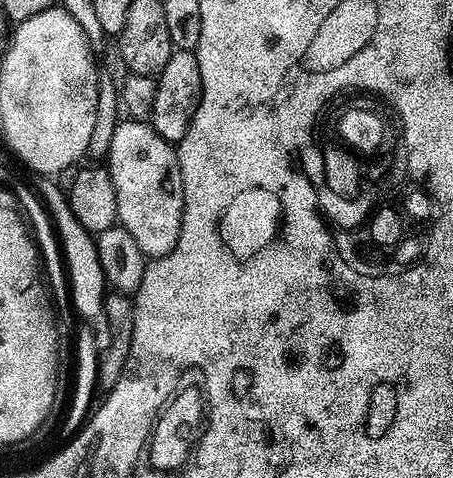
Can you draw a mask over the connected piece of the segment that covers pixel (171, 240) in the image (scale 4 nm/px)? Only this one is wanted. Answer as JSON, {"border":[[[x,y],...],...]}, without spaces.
{"border":[[[121,119],[121,124],[107,137],[106,167],[114,182],[118,198],[119,227],[125,228],[138,242],[145,257],[170,254],[178,242],[180,219],[184,209],[184,187],[178,163],[178,152],[169,141],[162,139],[151,123]]]}

